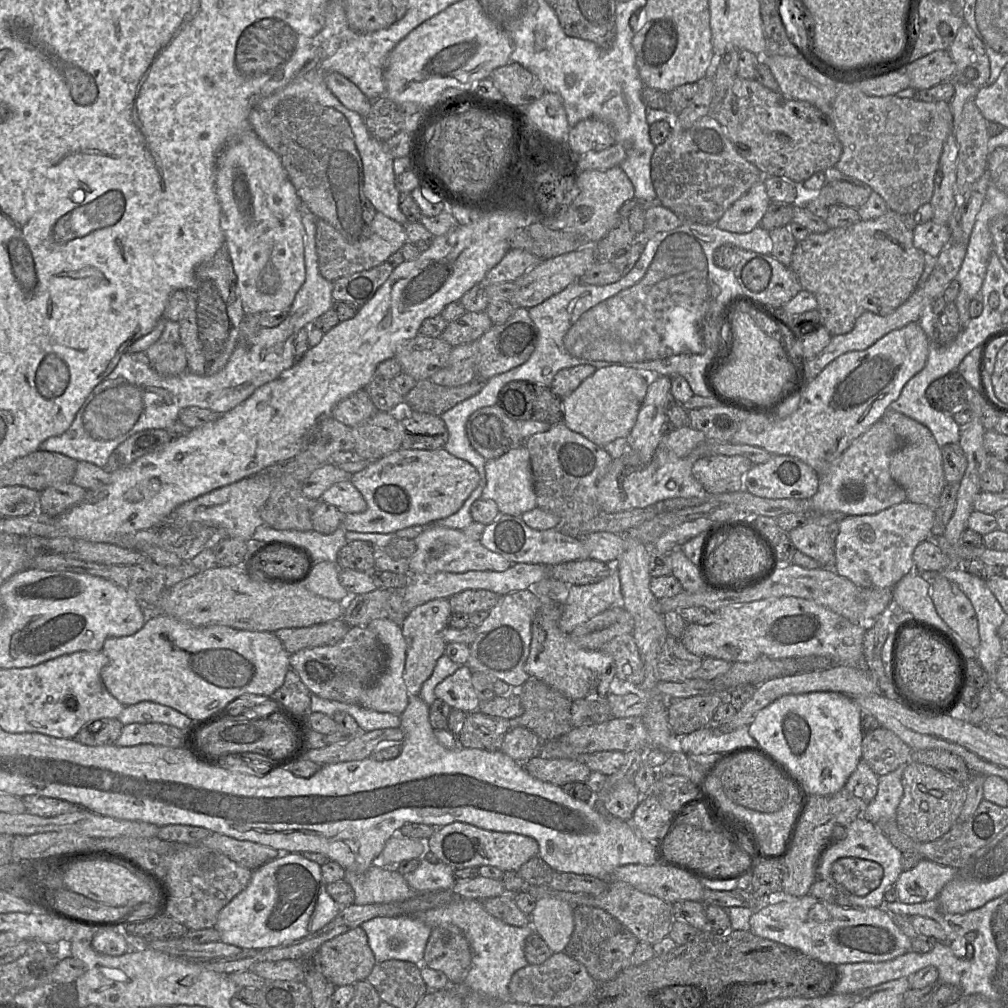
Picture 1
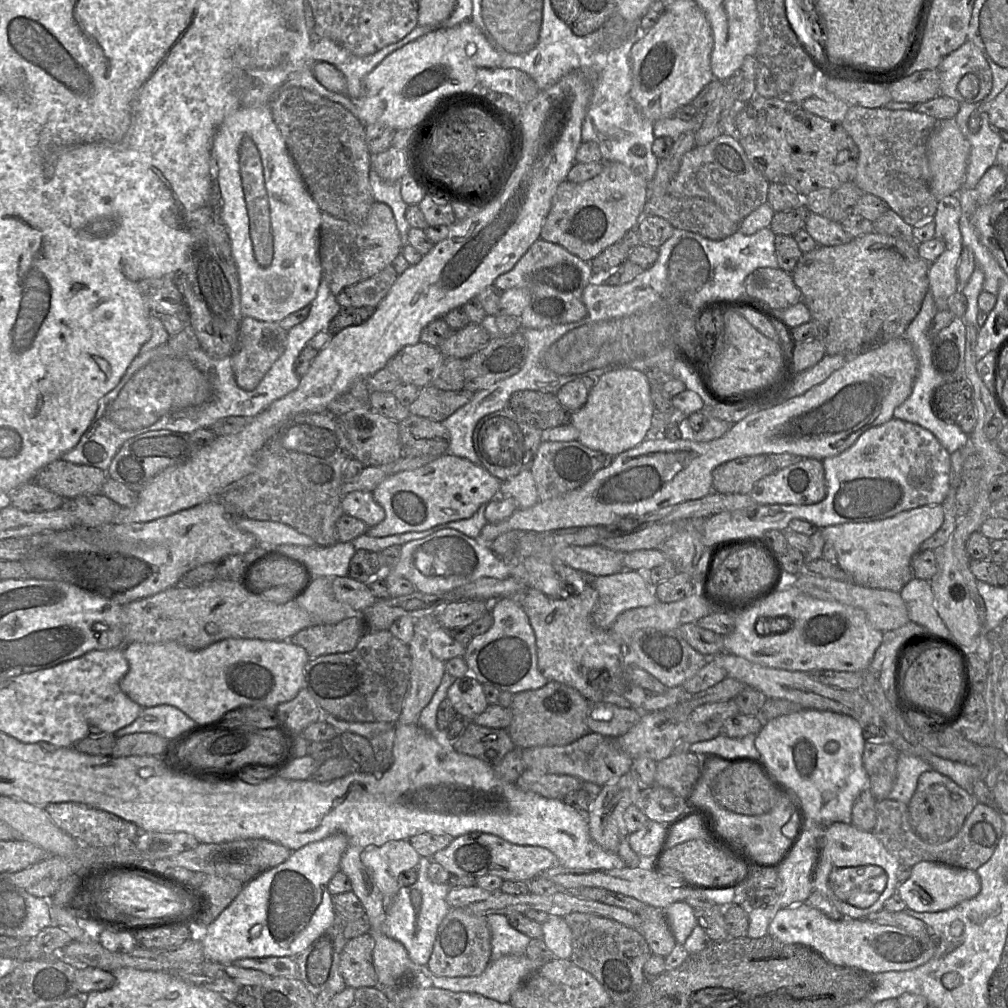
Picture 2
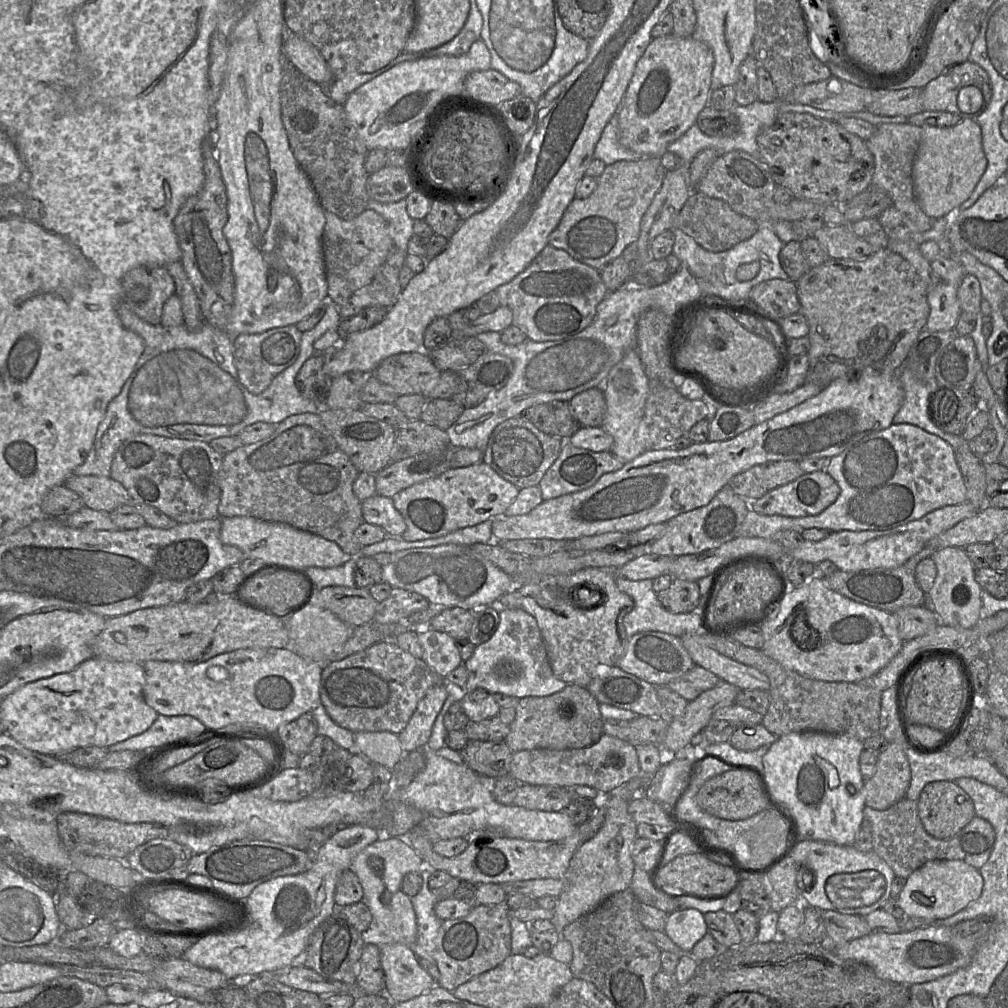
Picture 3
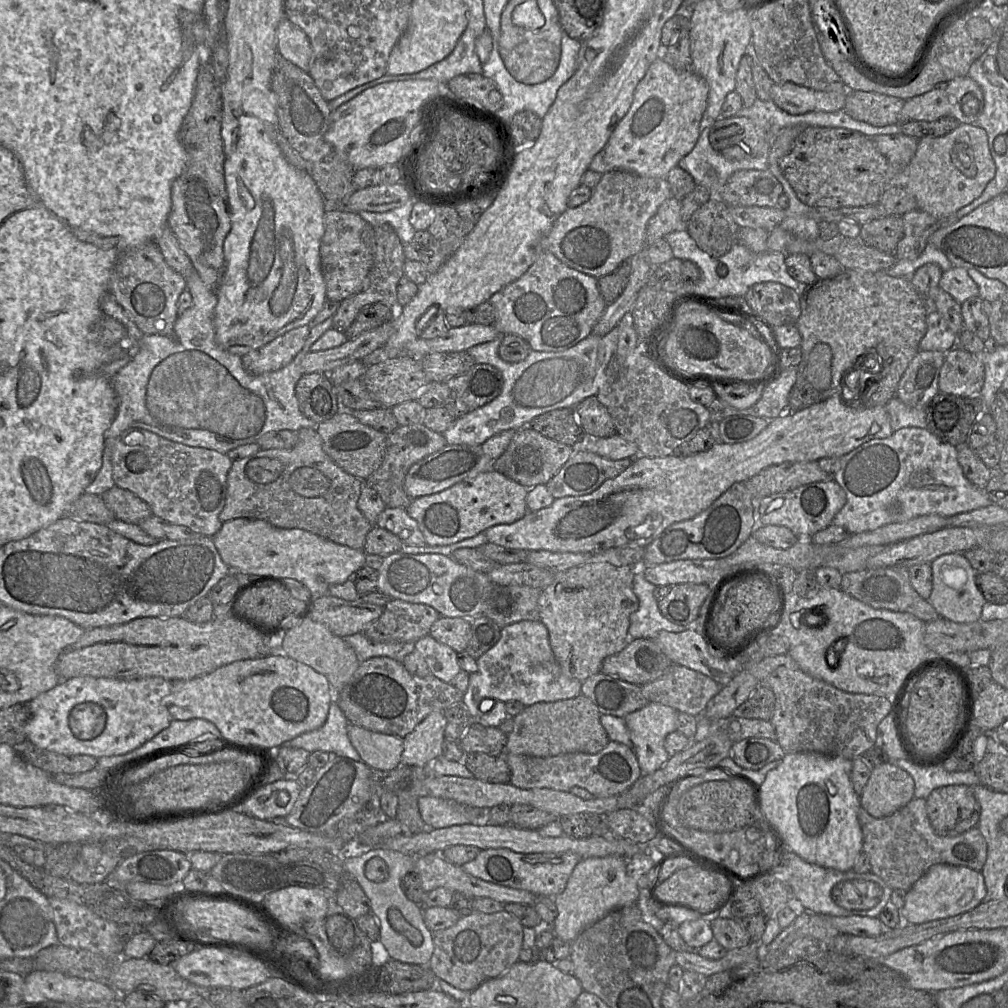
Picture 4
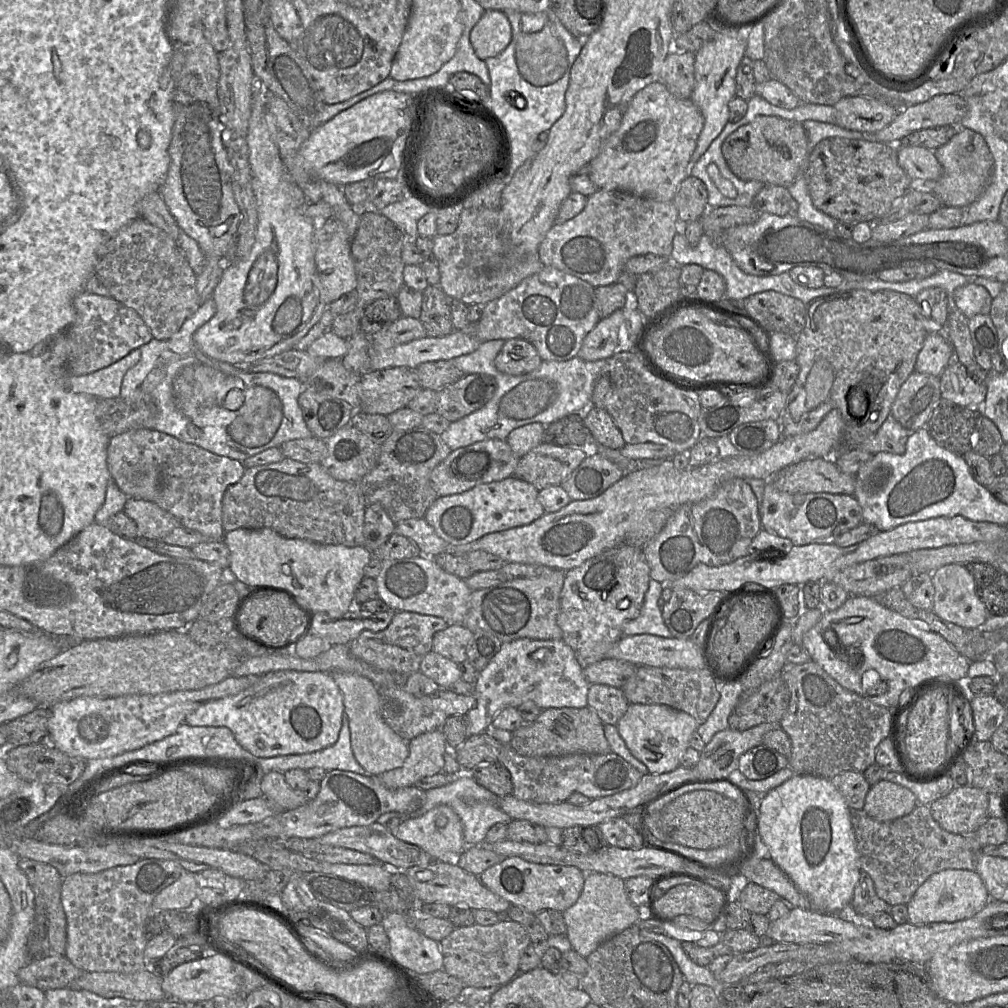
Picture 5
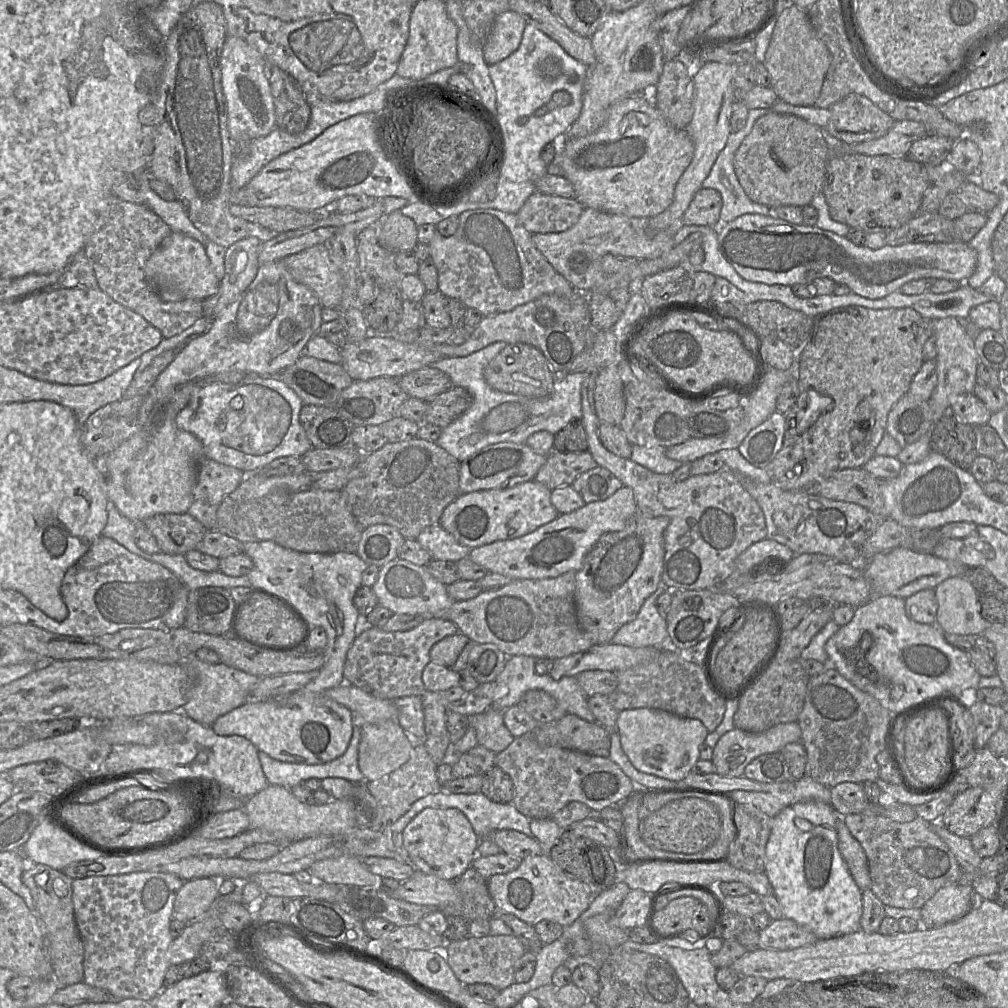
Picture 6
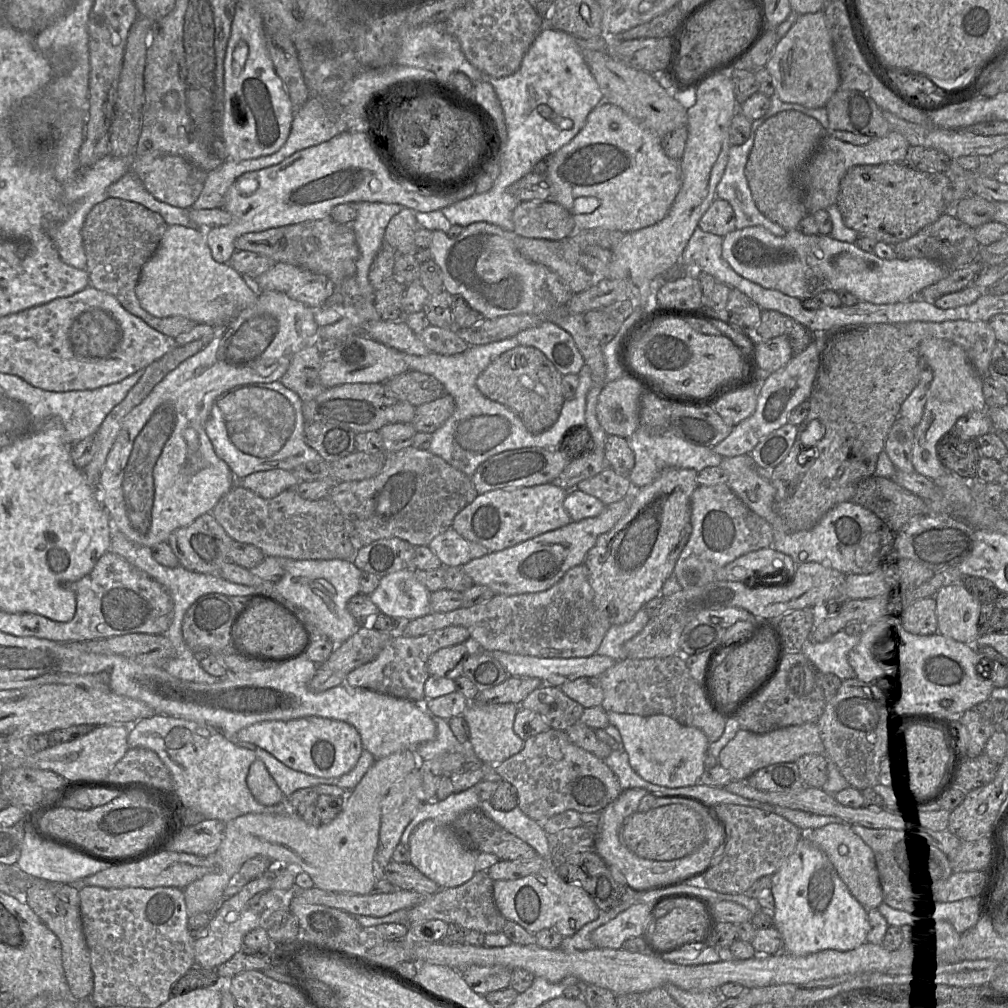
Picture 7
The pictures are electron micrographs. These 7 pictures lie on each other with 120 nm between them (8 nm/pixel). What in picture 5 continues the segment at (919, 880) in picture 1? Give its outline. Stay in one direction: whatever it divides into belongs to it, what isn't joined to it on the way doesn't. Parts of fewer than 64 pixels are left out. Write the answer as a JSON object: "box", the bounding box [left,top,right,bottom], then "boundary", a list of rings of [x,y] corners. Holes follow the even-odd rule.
{"box":[906,869,990,925],"boundary":[[[946,869],[932,874],[906,904],[908,923],[925,925],[937,922],[957,922],[973,917],[981,911],[990,896],[976,871]]]}

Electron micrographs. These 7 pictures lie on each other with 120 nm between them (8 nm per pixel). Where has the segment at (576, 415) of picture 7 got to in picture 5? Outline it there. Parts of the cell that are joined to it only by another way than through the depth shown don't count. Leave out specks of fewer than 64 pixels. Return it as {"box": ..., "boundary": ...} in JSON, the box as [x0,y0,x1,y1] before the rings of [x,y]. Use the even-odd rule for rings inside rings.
{"box":[440,339,608,450],"boundary":[[[502,339],[481,342],[473,352],[450,360],[464,375],[486,374],[496,381],[492,398],[482,408],[450,423],[440,434],[451,450],[488,439],[506,441],[509,433],[518,427],[532,423],[548,425],[566,415],[584,413],[592,405],[596,381],[600,376],[608,375],[608,359],[585,361],[578,356],[566,361],[542,360],[539,367],[529,373],[508,375],[498,371],[494,365],[494,359],[504,343]]]}

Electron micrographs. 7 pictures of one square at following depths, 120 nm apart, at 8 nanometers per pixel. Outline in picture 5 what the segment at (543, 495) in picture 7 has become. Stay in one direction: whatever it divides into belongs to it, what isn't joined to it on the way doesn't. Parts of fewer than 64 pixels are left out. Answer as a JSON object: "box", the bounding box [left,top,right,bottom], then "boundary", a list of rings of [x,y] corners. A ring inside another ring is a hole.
{"box":[424,476,546,545],"boundary":[[[514,476],[479,484],[465,492],[438,497],[424,519],[437,535],[450,545],[462,545],[482,536],[532,523],[546,513],[538,499],[539,491]]]}

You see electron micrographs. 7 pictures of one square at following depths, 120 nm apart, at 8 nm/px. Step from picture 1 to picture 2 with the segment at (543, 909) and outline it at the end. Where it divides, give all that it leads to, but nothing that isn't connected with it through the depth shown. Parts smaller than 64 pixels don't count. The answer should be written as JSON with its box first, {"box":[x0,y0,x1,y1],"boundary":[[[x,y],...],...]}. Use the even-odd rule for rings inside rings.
{"box":[542,915,572,959],"boundary":[[[549,915],[542,924],[543,941],[554,958],[570,959],[572,954],[572,931],[565,918]]]}

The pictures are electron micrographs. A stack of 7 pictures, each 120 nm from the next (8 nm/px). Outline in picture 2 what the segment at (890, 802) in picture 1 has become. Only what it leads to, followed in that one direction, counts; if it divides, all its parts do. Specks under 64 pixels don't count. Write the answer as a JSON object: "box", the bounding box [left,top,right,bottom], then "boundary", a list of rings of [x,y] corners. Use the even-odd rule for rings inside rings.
{"box":[888,753,932,806],"boundary":[[[899,753],[896,779],[888,799],[900,801],[908,806],[916,788],[920,775],[932,767],[921,758]]]}

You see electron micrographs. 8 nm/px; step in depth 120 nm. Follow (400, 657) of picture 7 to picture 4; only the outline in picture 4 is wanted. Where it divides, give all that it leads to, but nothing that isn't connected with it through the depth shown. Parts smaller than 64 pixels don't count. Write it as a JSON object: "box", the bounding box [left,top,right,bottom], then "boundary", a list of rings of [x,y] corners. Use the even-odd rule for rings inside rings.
{"box":[364,599,441,643],"boundary":[[[391,599],[385,606],[382,615],[364,630],[364,635],[374,643],[415,643],[430,634],[432,625],[441,615],[426,604],[409,603]]]}

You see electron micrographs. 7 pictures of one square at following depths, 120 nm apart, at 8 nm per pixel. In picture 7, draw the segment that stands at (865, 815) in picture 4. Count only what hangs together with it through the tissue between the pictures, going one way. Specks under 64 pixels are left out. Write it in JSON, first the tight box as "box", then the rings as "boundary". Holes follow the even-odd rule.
{"box":[851,824,952,912],"boundary":[[[851,824],[851,830],[871,848],[875,857],[883,903],[907,912],[921,911],[937,897],[937,889],[952,875],[949,856],[935,845],[896,829],[873,829]]]}

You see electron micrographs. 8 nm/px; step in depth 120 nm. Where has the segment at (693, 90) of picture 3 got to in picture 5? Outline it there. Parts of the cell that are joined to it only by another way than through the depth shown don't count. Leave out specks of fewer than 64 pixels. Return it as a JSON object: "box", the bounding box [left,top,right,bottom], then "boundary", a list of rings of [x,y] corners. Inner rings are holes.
{"box":[589,81,704,202],"boundary":[[[661,81],[653,82],[633,97],[619,128],[589,163],[589,177],[598,189],[627,192],[660,202],[673,201],[681,183],[689,176],[689,163],[703,127],[704,117],[691,99],[676,98]]]}

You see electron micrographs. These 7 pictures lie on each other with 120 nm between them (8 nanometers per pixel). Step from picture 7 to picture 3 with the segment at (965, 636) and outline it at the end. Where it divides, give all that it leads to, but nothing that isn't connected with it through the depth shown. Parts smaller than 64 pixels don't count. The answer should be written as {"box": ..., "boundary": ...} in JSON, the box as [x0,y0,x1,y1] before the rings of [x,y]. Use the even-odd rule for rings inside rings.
{"box":[927,547,982,629],"boundary":[[[959,547],[943,548],[931,557],[937,568],[935,582],[927,594],[931,610],[944,625],[965,629],[975,626],[980,620],[982,608],[982,587],[975,579],[975,566],[964,549]]]}

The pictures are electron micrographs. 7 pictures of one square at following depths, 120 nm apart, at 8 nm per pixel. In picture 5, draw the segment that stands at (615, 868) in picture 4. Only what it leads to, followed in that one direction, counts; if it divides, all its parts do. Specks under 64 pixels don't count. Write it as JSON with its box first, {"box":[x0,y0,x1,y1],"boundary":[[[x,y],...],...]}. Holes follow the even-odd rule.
{"box":[565,872,642,959],"boundary":[[[589,872],[577,902],[565,910],[566,936],[578,954],[585,959],[610,937],[637,924],[642,917],[641,910],[634,906],[625,889],[625,881],[610,874]]]}

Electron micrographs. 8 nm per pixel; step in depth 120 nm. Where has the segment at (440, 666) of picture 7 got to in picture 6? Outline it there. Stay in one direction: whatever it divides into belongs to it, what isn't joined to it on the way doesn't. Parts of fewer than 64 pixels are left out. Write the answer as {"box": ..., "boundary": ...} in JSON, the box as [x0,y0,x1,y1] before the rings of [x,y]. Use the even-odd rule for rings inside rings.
{"box":[430,632,474,673],"boundary":[[[460,632],[447,636],[430,649],[430,661],[458,673],[466,667],[468,655],[474,644],[473,640]]]}

